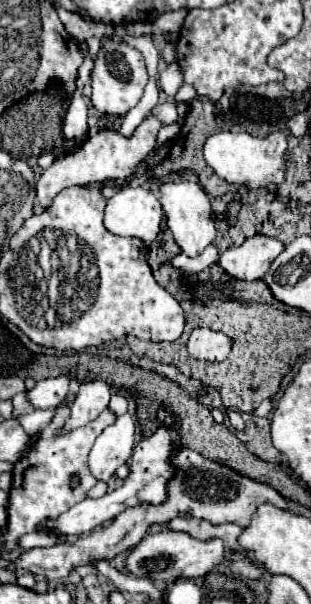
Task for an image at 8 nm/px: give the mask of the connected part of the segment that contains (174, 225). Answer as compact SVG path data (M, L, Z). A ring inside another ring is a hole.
M165 181L159 185L159 201L167 213L167 227L171 229L177 245L189 257L197 257L207 245L215 241L217 229L211 219L209 195L195 181Z

